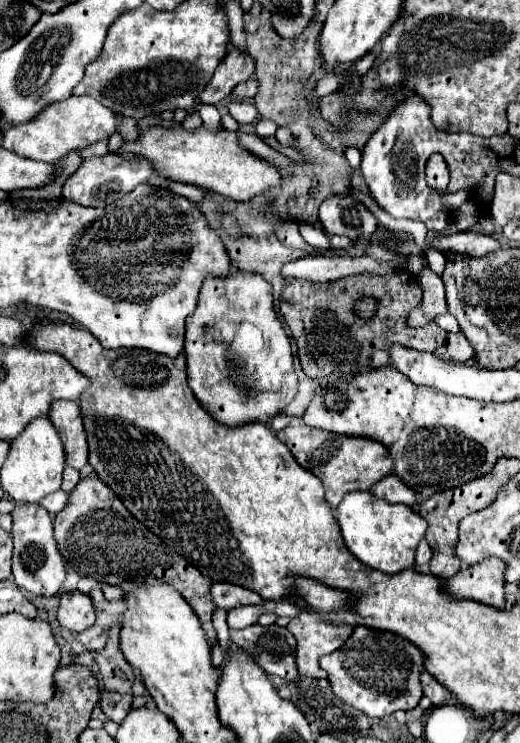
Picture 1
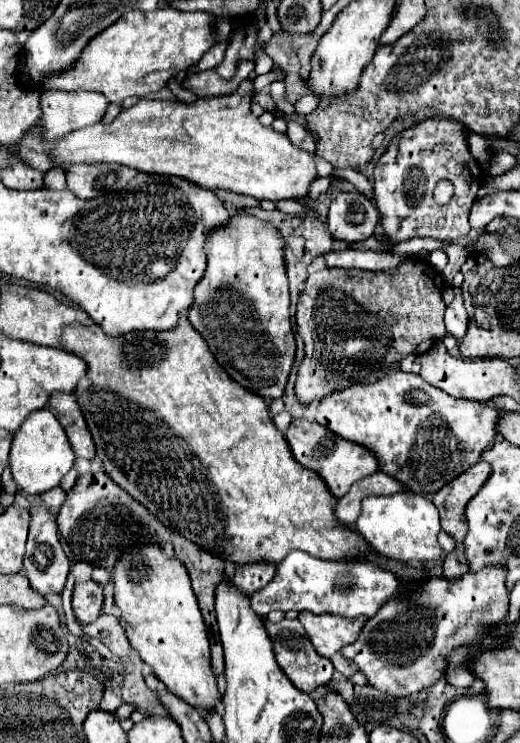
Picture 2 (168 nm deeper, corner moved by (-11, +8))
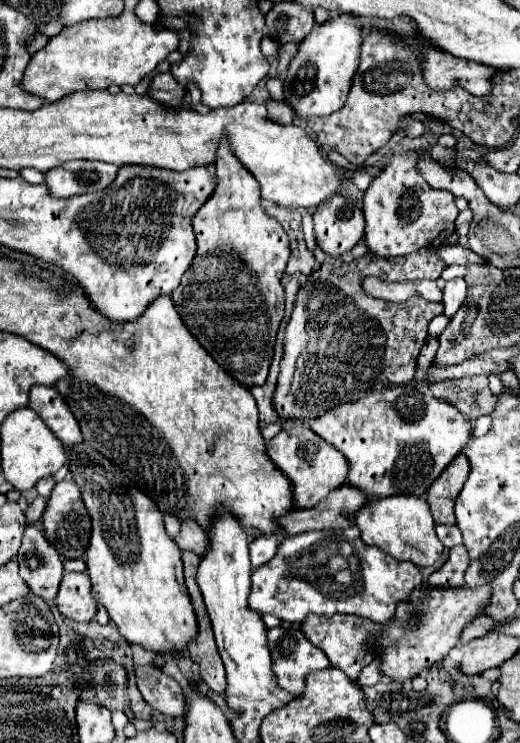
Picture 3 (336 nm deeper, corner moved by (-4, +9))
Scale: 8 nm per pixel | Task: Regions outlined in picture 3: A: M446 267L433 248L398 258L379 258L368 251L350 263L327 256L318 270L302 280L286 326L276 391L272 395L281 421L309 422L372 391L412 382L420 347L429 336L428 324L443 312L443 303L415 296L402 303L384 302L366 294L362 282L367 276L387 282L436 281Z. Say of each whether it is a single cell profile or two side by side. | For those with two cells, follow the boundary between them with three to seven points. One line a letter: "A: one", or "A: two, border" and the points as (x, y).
A: one

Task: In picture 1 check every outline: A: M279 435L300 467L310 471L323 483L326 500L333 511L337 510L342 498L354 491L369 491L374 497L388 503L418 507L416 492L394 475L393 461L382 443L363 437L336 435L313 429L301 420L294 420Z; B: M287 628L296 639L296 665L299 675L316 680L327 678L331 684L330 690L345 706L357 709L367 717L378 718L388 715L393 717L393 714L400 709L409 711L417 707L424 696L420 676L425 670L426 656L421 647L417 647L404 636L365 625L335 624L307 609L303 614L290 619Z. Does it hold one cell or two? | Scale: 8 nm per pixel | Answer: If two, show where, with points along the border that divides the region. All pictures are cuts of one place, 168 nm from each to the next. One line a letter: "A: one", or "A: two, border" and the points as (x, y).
A: two, border (392, 471), (390, 474), (380, 478), (369, 490)
B: two, border (355, 626), (338, 648), (324, 654), (318, 660), (327, 677)

